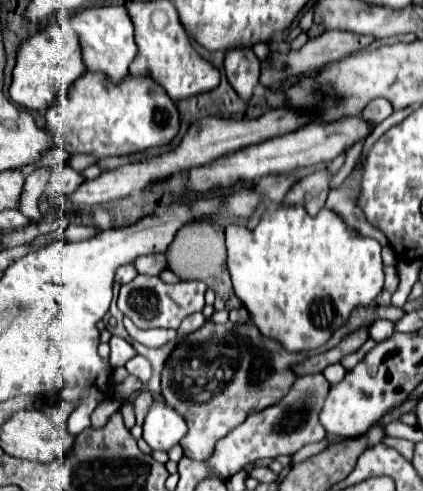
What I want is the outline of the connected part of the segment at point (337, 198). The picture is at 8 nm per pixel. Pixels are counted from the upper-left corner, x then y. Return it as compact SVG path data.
M356 164L350 175L347 177L347 181L331 193L327 197L327 203L325 207L335 211L345 223L349 229L357 231L359 235L363 237L371 237L375 241L381 243L381 247L387 245L387 239L385 235L379 231L379 229L373 229L373 225L369 225L361 213L361 209L355 207L355 197L360 193L360 180L363 174L363 165Z

